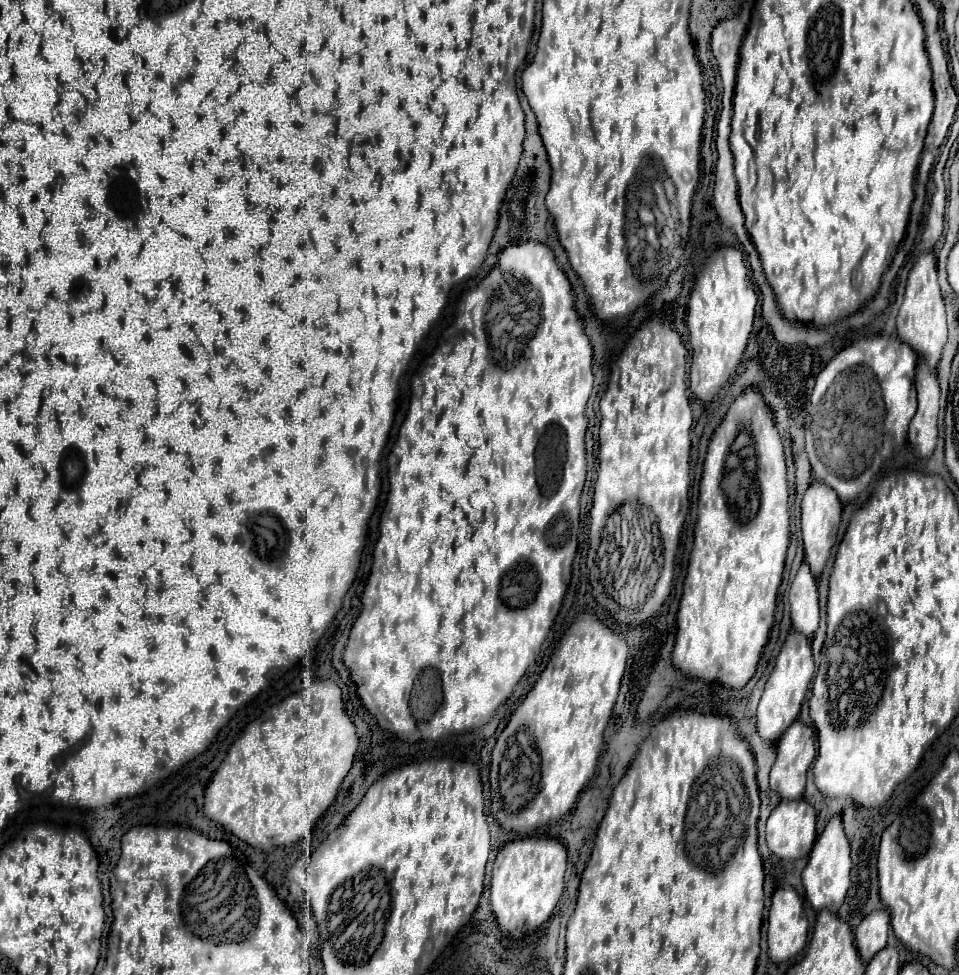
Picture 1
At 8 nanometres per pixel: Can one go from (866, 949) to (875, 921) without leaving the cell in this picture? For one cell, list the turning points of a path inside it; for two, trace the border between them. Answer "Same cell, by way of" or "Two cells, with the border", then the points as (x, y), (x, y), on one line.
Same cell, by way of (865, 948)

